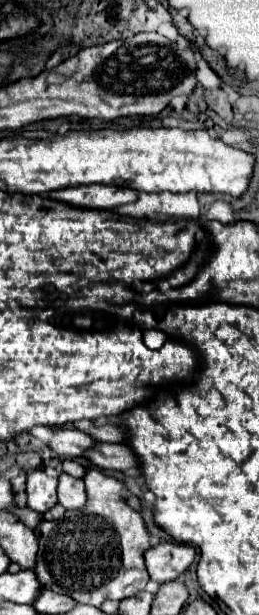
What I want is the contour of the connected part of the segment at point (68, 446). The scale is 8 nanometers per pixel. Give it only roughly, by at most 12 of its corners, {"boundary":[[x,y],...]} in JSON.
{"boundary":[[56,427],[48,447],[80,457],[96,441],[78,429]]}

